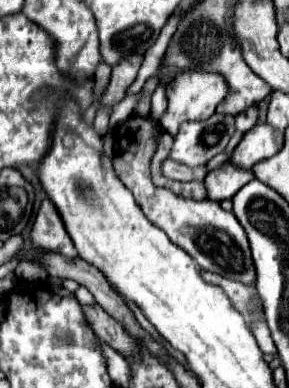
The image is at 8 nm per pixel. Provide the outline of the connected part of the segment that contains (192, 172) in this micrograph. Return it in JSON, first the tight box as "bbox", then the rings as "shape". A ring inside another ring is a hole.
{"bbox":[162,159,208,181],"shape":[[[166,159],[162,165],[162,173],[174,181],[202,181],[208,171],[204,165],[202,167],[186,167],[182,163],[174,163],[172,159]]]}

